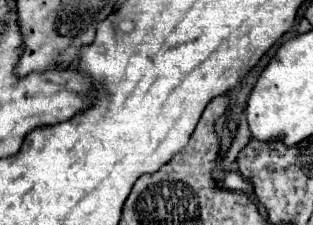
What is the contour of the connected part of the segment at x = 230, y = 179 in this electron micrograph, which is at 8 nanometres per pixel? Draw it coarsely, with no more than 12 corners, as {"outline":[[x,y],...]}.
{"outline":[[228,171],[223,185],[230,190],[249,191],[250,183],[240,173]]}

